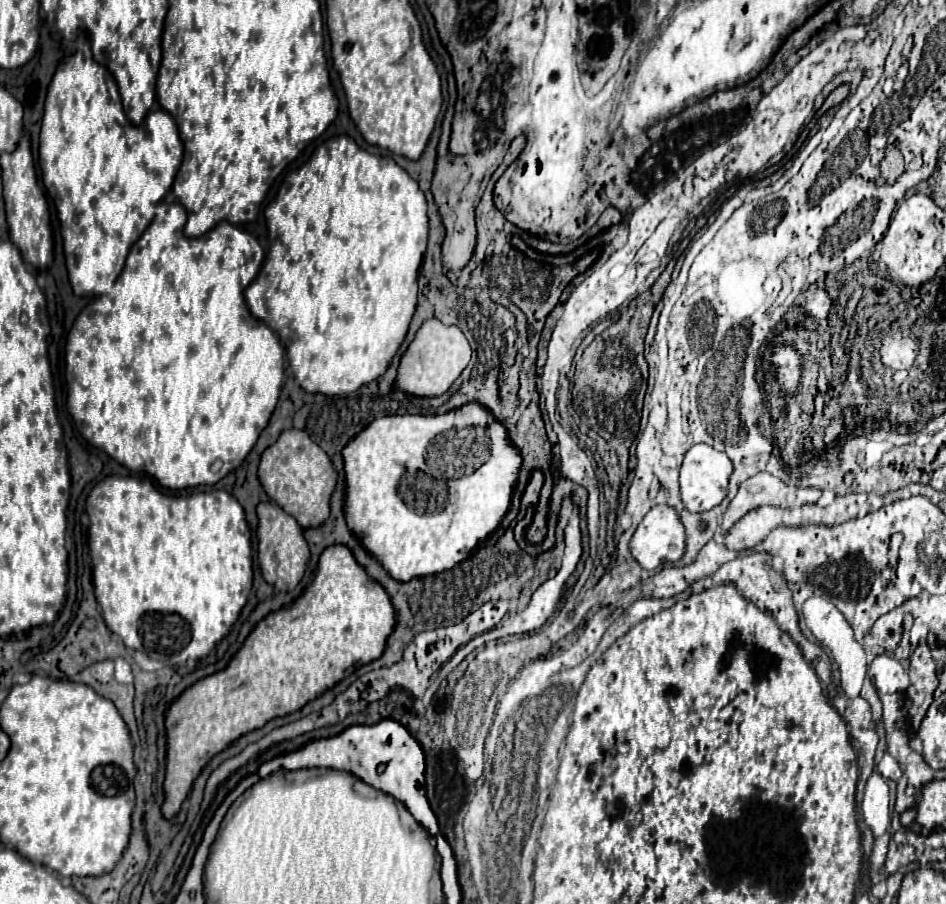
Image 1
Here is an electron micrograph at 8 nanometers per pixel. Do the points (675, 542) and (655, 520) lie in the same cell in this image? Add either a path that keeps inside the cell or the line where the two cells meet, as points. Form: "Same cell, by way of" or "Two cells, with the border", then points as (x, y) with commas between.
Same cell, by way of (678, 539)

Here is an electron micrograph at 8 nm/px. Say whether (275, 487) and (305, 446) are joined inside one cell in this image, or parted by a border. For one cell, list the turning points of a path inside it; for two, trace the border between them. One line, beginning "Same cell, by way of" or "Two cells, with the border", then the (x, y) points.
Same cell, by way of (288, 469)

